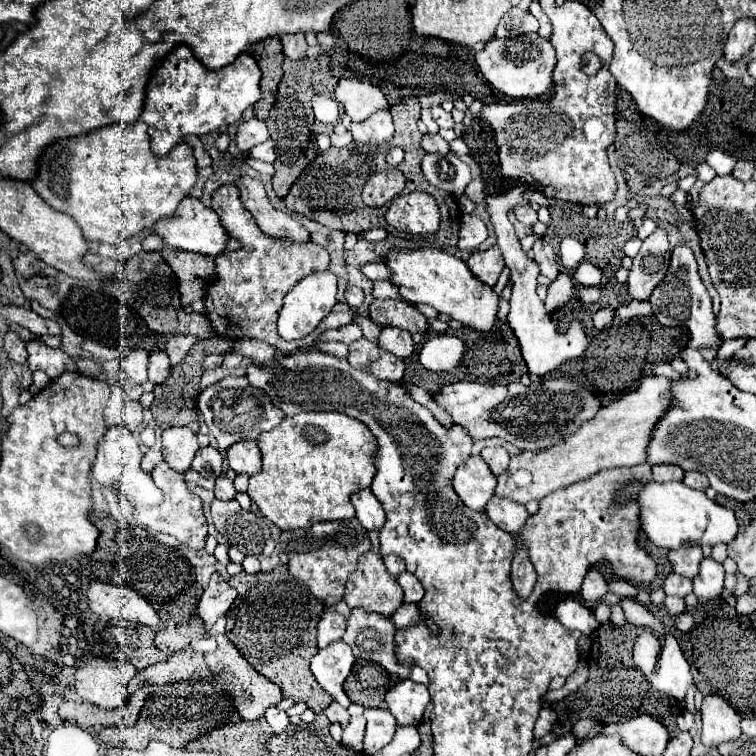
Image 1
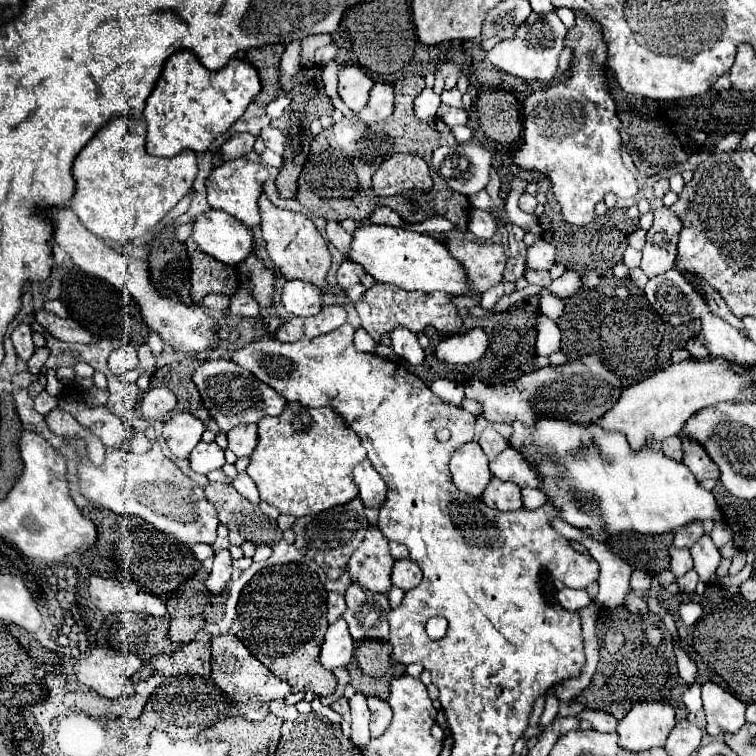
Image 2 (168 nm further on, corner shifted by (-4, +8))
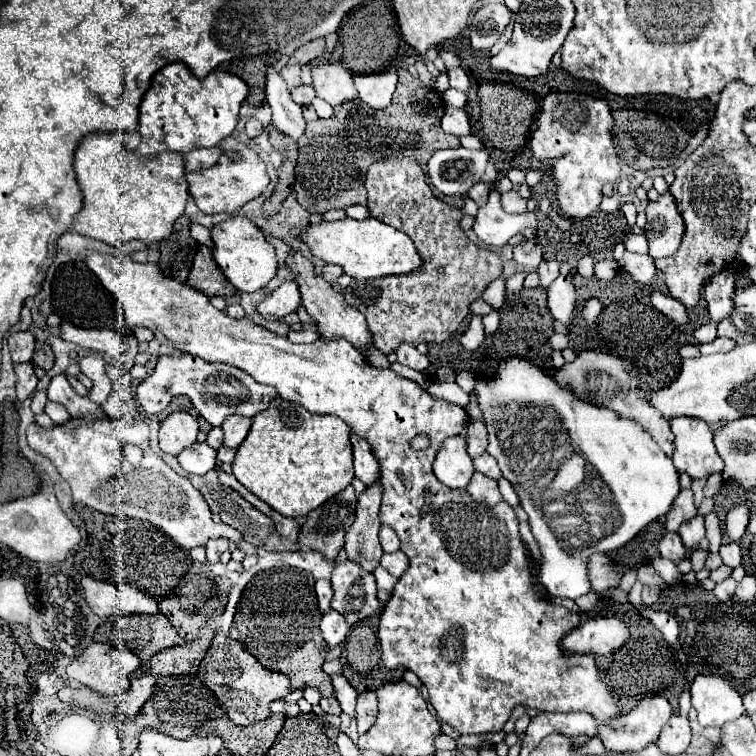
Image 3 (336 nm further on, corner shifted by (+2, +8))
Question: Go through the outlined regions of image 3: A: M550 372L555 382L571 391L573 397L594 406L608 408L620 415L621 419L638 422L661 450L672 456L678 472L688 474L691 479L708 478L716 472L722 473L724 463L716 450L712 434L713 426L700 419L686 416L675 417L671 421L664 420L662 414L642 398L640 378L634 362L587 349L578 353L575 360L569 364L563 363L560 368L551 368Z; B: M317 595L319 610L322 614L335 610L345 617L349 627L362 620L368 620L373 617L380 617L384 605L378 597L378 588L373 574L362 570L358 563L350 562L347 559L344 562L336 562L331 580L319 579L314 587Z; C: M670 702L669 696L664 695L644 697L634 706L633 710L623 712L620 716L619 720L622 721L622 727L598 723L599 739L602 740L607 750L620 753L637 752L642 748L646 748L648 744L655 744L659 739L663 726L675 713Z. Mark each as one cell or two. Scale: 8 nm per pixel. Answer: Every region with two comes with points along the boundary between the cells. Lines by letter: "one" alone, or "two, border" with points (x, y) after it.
A: two, border (668, 421), (669, 429), (673, 434), (672, 455)
B: two, border (330, 580), (333, 590), (329, 605), (331, 608)
C: one

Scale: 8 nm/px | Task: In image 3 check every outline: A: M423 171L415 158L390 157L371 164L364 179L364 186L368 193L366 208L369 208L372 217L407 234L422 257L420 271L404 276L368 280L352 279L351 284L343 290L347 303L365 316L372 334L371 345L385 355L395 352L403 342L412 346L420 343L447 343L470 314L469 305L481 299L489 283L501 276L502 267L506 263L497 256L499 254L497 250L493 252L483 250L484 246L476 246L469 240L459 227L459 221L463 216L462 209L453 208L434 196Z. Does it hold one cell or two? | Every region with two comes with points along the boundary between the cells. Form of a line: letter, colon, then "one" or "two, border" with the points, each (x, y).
A: one

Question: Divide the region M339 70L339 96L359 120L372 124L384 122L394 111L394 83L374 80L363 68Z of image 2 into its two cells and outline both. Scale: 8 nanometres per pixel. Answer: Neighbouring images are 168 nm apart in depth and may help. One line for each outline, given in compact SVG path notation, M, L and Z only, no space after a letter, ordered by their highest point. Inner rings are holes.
M343 68L339 70L339 96L346 108L353 112L359 112L365 108L369 91L373 87L374 79L367 75L363 68Z
M375 80L369 91L365 108L355 116L367 124L389 119L394 111L394 85L394 83Z

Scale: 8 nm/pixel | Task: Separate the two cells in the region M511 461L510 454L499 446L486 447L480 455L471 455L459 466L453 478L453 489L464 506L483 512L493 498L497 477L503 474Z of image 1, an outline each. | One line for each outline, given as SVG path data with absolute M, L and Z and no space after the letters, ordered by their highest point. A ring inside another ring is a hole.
M499 446L486 447L480 452L480 455L496 477L507 470L511 461L511 456L507 450Z
M471 455L455 472L453 489L464 506L468 506L470 510L483 512L493 498L497 481L497 477L491 473L483 457Z

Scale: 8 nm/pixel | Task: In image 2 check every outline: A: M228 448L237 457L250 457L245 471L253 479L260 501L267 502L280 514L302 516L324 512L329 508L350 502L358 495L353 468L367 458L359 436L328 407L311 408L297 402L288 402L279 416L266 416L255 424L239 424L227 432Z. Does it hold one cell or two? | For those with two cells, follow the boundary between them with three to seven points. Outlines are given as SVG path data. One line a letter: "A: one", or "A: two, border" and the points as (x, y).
A: two, border (258, 423), (257, 440), (250, 457)

